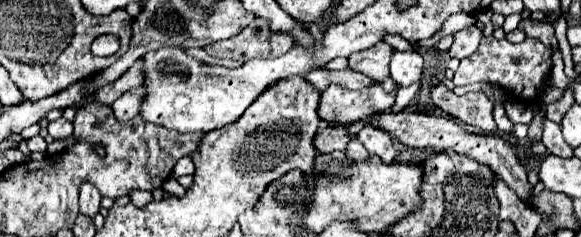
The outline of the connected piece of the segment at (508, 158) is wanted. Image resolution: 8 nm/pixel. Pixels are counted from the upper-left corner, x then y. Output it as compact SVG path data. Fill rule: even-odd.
M382 112L378 116L370 116L366 120L358 120L354 124L346 124L344 128L348 130L350 136L356 136L366 124L374 126L374 128L380 128L384 132L388 132L390 136L398 138L404 146L410 146L410 148L434 148L438 152L444 152L444 150L454 150L458 154L464 154L464 156L470 156L474 160L480 160L482 164L490 164L490 168L494 168L496 176L500 180L504 180L522 200L528 198L528 194L532 192L532 186L526 178L526 170L516 154L516 150L512 148L510 142L502 140L502 138L486 138L486 136L474 136L474 134L468 134L462 130L460 124L456 124L452 118L438 118L438 116L430 116L430 114L412 114L412 112Z

